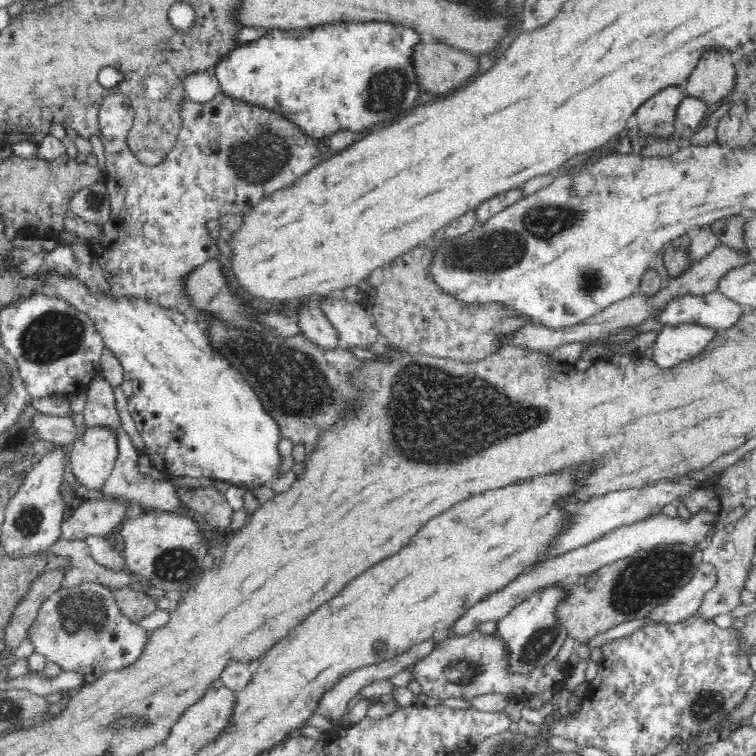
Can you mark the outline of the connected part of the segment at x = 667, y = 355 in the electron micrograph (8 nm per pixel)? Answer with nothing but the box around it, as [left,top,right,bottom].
[650,324,714,370]

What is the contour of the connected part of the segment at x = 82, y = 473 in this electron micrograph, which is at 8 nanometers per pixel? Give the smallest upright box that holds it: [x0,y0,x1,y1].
[67,428,118,496]

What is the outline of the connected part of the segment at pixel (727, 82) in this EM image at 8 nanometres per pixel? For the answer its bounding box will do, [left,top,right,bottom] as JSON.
[685,45,734,105]

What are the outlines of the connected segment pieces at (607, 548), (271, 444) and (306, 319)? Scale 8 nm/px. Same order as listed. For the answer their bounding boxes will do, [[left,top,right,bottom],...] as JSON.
[[453,508,722,634],[38,266,284,490],[296,299,337,349]]

